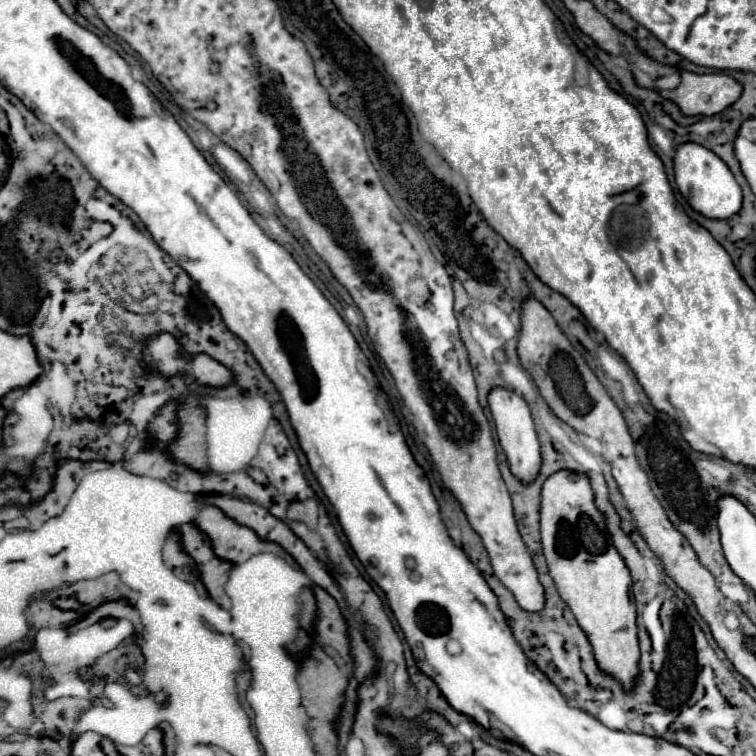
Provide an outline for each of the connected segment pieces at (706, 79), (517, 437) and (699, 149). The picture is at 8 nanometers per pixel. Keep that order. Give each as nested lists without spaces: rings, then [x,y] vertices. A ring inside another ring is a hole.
[[[702,75],[702,81],[684,81],[684,93],[674,93],[674,103],[684,115],[716,115],[732,105],[742,93],[742,85],[726,75]]]
[[[492,387],[488,393],[488,405],[490,405],[492,417],[496,423],[498,441],[508,457],[512,473],[524,483],[534,481],[534,477],[538,475],[538,469],[540,469],[540,443],[538,443],[534,421],[532,421],[532,415],[530,415],[530,409],[528,409],[524,397],[512,389]]]
[[[682,143],[674,155],[676,185],[690,207],[710,219],[728,219],[742,207],[742,191],[728,165],[710,149],[698,143]]]

